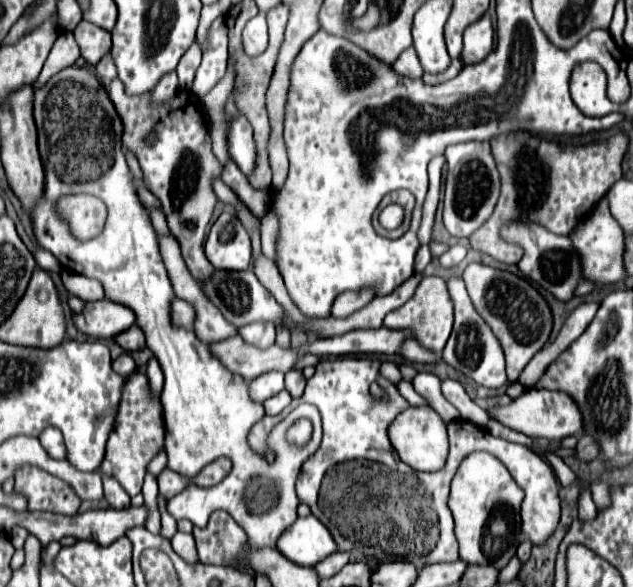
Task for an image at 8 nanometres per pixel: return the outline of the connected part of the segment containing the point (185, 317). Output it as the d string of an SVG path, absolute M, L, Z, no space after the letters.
M175 298L173 300L173 324L179 328L191 328L195 322L195 306Z

